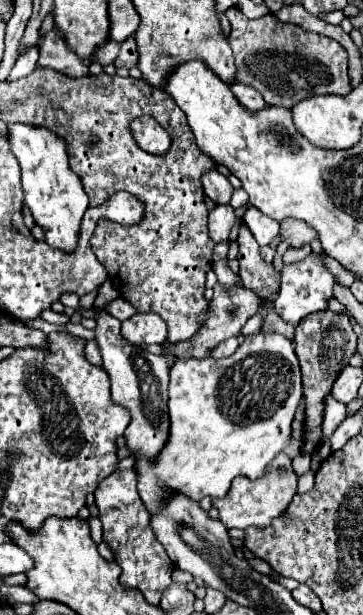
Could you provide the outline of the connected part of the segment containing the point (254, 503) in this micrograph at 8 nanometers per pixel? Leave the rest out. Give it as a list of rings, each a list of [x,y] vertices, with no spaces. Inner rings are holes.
[[[278,454],[272,462],[270,462],[270,472],[266,468],[266,474],[258,480],[248,480],[238,476],[232,486],[230,492],[222,498],[222,500],[212,500],[212,506],[218,508],[220,512],[220,522],[230,530],[230,528],[248,528],[248,526],[258,526],[264,528],[268,526],[274,518],[278,518],[290,504],[292,496],[296,494],[296,474],[292,472],[292,464],[290,458],[286,454]]]

